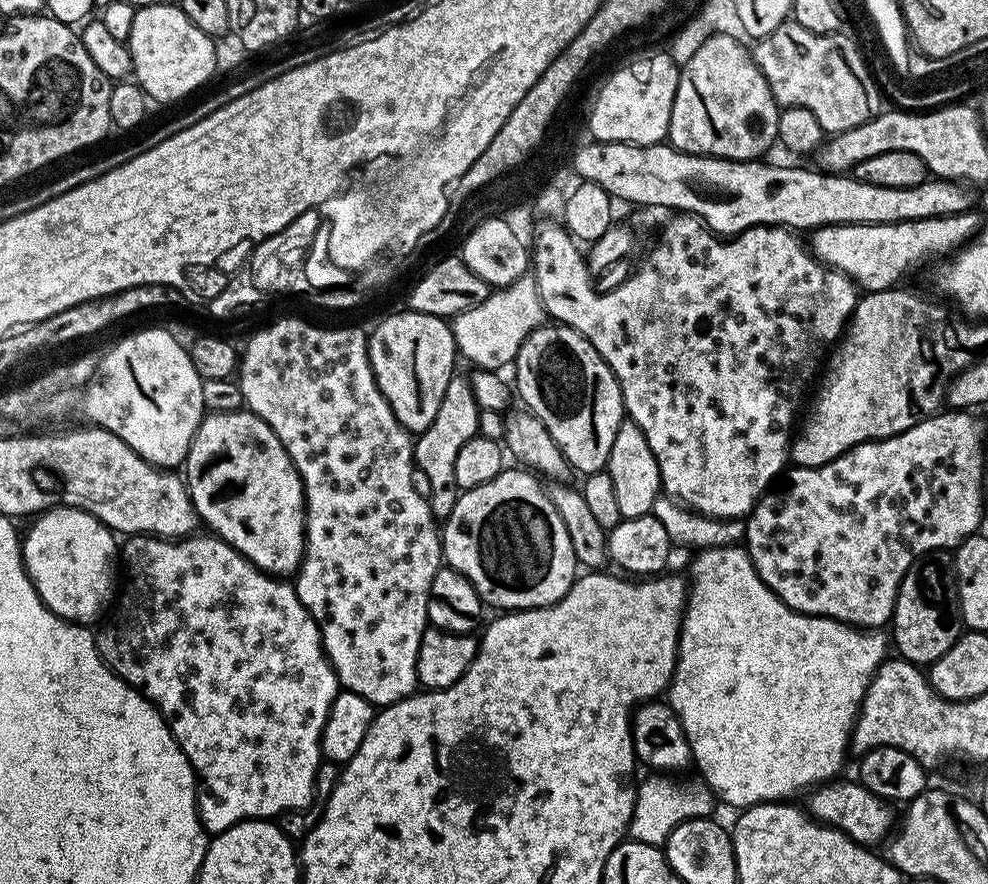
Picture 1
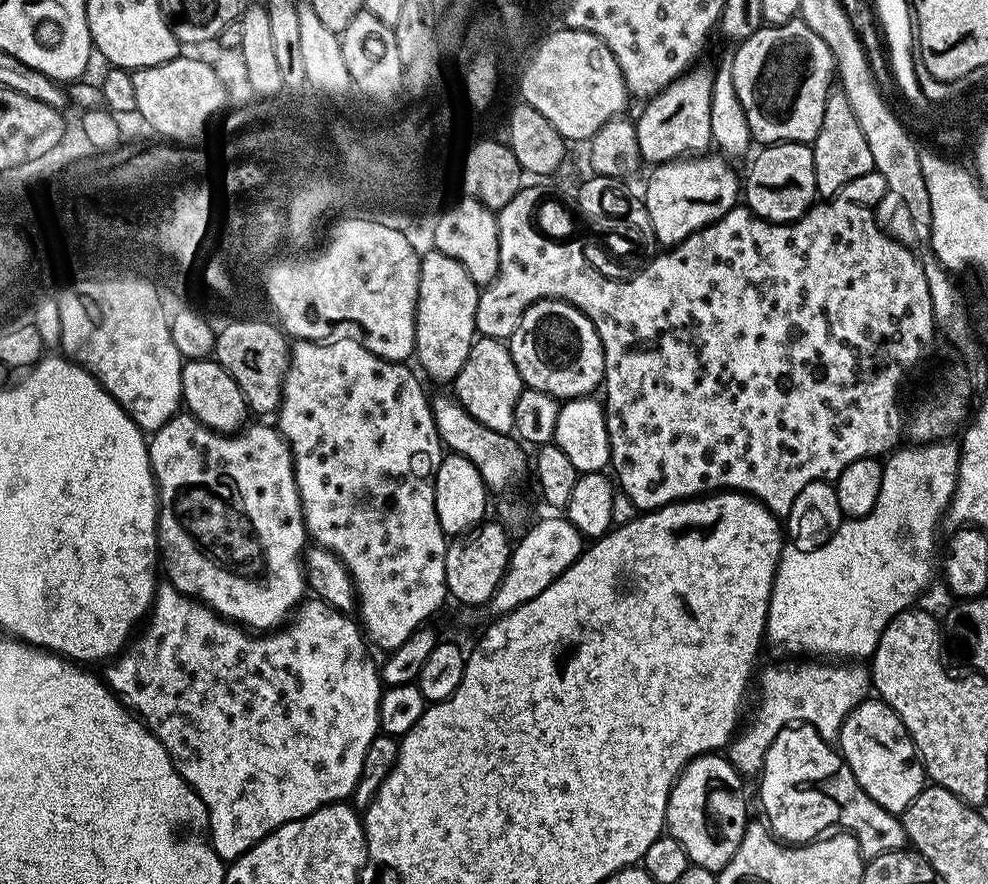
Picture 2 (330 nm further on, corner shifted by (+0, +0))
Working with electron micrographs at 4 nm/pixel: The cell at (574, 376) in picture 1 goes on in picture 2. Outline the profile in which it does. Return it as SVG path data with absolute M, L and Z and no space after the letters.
M539 300L537 304L531 304L522 314L507 346L514 358L514 366L518 366L518 374L525 388L542 390L563 402L576 400L579 396L592 396L595 388L597 391L601 387L604 379L604 351L598 334L590 318L586 318L586 314L582 314L565 300Z

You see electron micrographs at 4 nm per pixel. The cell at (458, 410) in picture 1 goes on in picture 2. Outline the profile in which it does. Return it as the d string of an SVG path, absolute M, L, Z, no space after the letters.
M489 336L473 340L470 354L466 354L466 362L456 375L454 387L454 399L482 426L505 434L513 431L514 406L525 386L505 341L492 340Z

